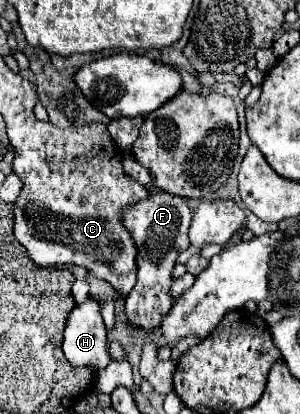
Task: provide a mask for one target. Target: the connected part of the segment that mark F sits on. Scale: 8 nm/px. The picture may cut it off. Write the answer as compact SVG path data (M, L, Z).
M150 192L138 204L122 208L122 224L130 232L138 254L138 282L134 290L126 298L126 318L132 326L142 330L156 330L160 318L168 314L172 306L172 270L180 252L190 246L188 228L192 220L192 210L188 208L188 200L182 196L174 196L168 192Z

